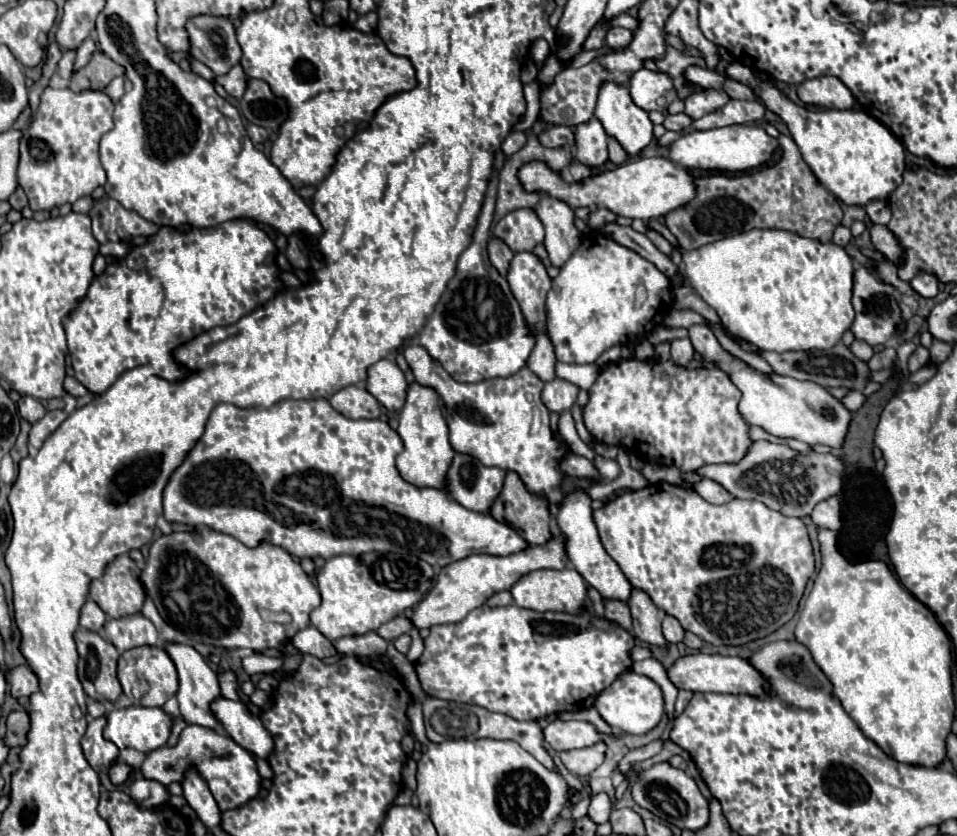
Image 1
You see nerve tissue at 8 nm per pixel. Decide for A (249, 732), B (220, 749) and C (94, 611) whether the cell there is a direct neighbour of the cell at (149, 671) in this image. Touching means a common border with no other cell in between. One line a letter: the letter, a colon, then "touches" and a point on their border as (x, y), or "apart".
A: apart
B: apart
C: apart

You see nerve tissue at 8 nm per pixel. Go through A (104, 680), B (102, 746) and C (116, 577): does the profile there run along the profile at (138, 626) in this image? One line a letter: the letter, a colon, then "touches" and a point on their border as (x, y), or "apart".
A: touches (110, 643)
B: apart
C: touches (124, 616)

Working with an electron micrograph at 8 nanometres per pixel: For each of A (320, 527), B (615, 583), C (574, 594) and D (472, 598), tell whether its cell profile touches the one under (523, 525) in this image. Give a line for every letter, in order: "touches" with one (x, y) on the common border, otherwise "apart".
A: touches (510, 527)
B: touches (553, 523)
C: apart
D: touches (543, 543)

